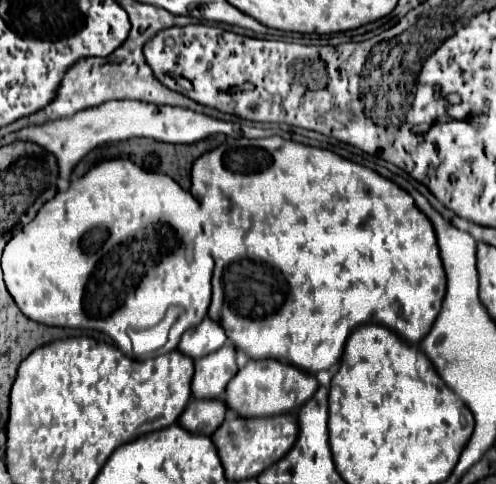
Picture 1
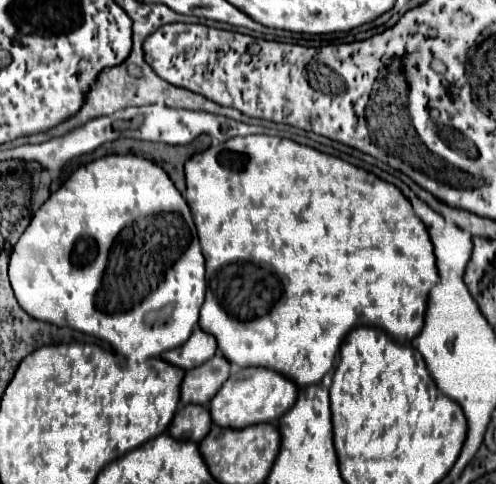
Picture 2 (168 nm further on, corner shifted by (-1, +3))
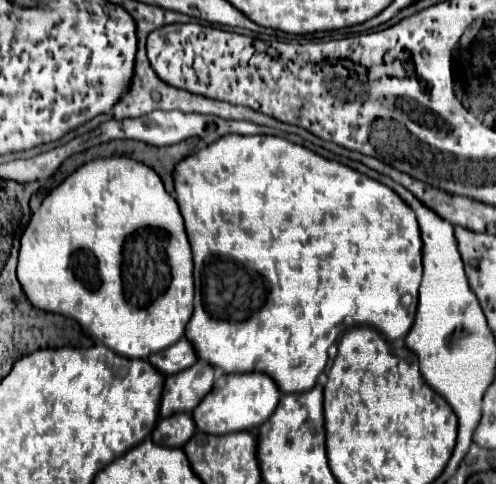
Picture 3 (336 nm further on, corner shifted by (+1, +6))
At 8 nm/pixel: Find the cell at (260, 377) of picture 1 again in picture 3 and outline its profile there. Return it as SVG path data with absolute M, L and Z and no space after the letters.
M260 372L222 374L214 382L214 388L208 392L208 396L200 402L200 406L196 406L196 410L192 412L192 418L198 430L208 434L230 434L240 430L254 430L272 416L272 412L280 402L280 396L282 396L280 388L266 374L260 374Z

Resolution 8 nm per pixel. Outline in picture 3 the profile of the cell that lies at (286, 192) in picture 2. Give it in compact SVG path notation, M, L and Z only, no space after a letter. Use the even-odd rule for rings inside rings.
M226 134L204 150L190 154L174 168L174 184L176 184L176 200L180 212L186 222L186 232L190 238L190 246L194 252L194 278L196 278L196 298L194 298L194 314L186 326L186 338L196 346L196 352L202 360L210 362L224 372L264 372L268 374L282 392L304 392L316 384L318 374L326 368L328 348L336 342L336 338L352 328L352 326L372 326L388 342L396 338L404 338L414 324L418 286L422 278L422 238L418 230L418 222L408 204L400 200L400 196L388 186L344 166L336 160L326 160L312 150L288 142L278 136L242 136L242 134ZM412 294L414 302L408 308L402 308L400 296Z

